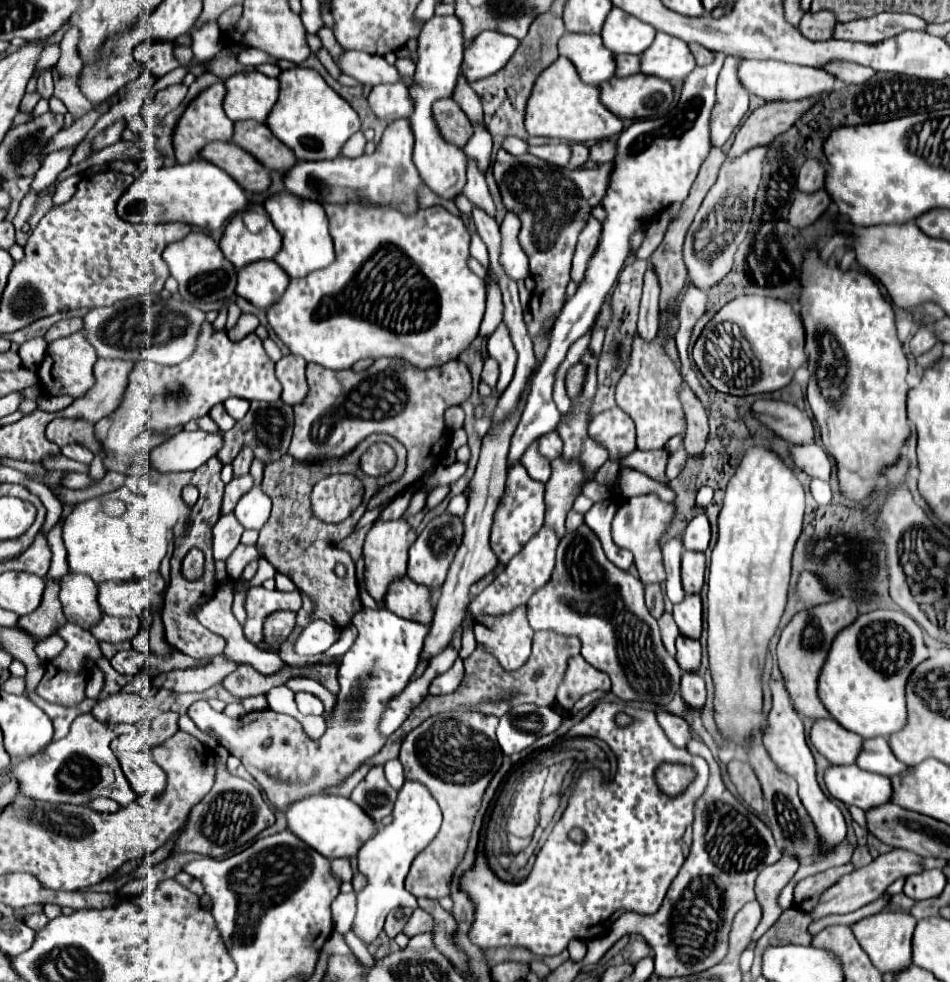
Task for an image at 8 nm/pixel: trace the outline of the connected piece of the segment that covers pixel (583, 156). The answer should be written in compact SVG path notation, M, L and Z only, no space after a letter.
M575 143L571 151L573 151L573 153L571 153L571 167L573 167L573 169L577 169L577 167L583 165L583 163L587 163L587 159L589 159L589 147L587 147L587 145Z

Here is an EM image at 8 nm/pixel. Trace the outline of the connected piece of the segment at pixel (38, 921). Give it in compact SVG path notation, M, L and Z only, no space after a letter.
M33 913L33 915L27 915L25 919L23 919L23 923L27 925L27 927L31 927L33 931L39 931L39 929L43 929L45 925L47 925L47 917L43 915L43 913Z

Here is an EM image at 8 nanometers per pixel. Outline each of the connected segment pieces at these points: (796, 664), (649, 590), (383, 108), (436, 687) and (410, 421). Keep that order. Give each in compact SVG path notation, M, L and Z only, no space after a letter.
M833 599L829 603L821 603L811 609L799 611L789 625L783 629L779 645L777 645L777 657L779 657L779 669L783 673L785 689L789 691L795 709L809 717L809 719L819 719L819 717L829 717L829 711L823 707L823 703L817 697L817 677L823 667L823 661L829 653L833 637L839 633L839 629L845 629L853 619L857 617L855 603L851 599Z
M659 583L645 585L645 601L647 601L649 613L655 619L659 619L663 615L663 593L661 593L661 585Z
M403 83L395 85L377 85L369 95L369 105L379 119L393 121L401 117L409 117L415 103Z
M457 659L455 665L453 665L449 671L445 671L443 675L439 675L439 677L433 679L433 683L431 683L431 687L429 687L429 693L431 693L431 695L451 693L451 691L455 691L455 689L459 687L461 679L463 679L463 661Z
M377 359L361 373L355 373L353 369L331 371L309 363L307 383L307 399L293 407L295 431L287 453L295 461L317 463L343 457L371 433L389 433L407 449L407 469L403 479L391 483L391 487L383 487L367 503L367 509L393 501L409 485L417 483L431 467L443 463L451 439L443 415L449 407L465 403L471 395L471 373L461 361L419 371L401 359Z

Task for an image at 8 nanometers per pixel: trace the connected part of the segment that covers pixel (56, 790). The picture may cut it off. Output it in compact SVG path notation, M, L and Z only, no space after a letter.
M79 715L73 721L71 731L57 741L51 741L47 749L43 749L35 759L23 759L13 769L13 779L19 783L19 795L33 799L33 801L45 801L51 805L89 805L97 797L109 797L117 801L121 807L129 805L137 793L131 791L117 757L109 749L111 739L115 739L121 731L121 725L109 725L99 723L95 717Z

